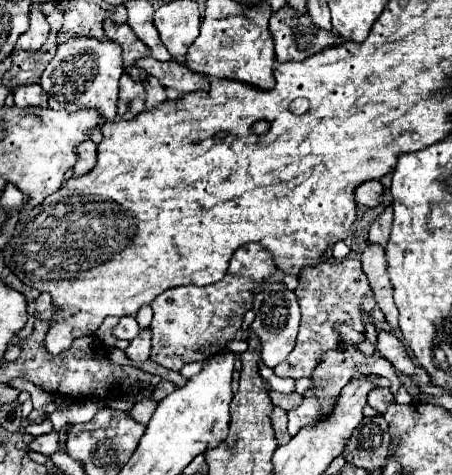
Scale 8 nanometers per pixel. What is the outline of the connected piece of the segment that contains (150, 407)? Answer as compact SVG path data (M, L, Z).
M147 397L147 399L139 401L139 403L135 403L133 409L127 415L131 415L137 423L147 425L149 419L151 419L151 415L153 415L153 411L155 411L155 407L157 407L157 401L153 401L151 397Z

